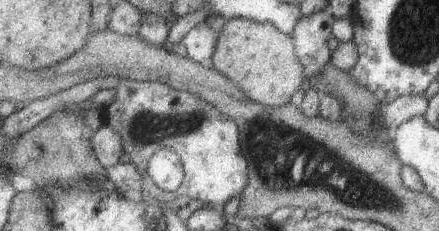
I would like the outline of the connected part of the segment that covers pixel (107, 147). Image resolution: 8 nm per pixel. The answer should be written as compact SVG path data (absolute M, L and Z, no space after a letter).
M108 123L94 131L93 148L95 148L98 161L107 169L120 163L119 159L125 154L123 138L119 132Z

